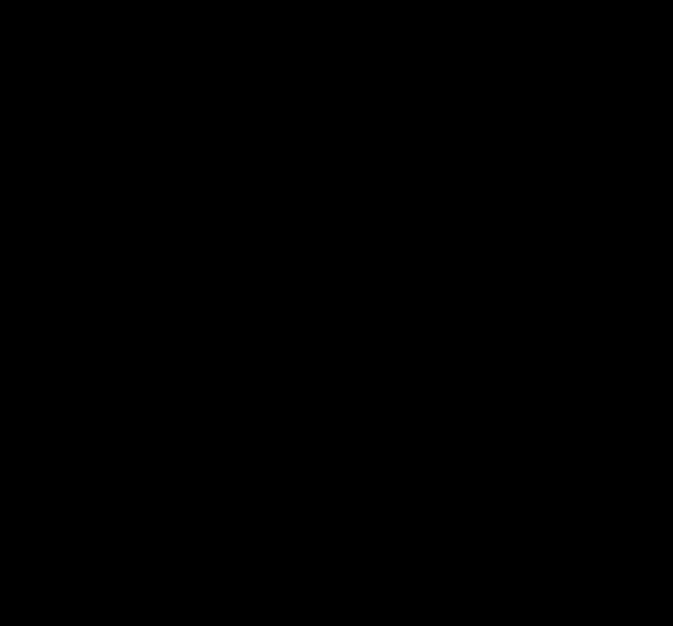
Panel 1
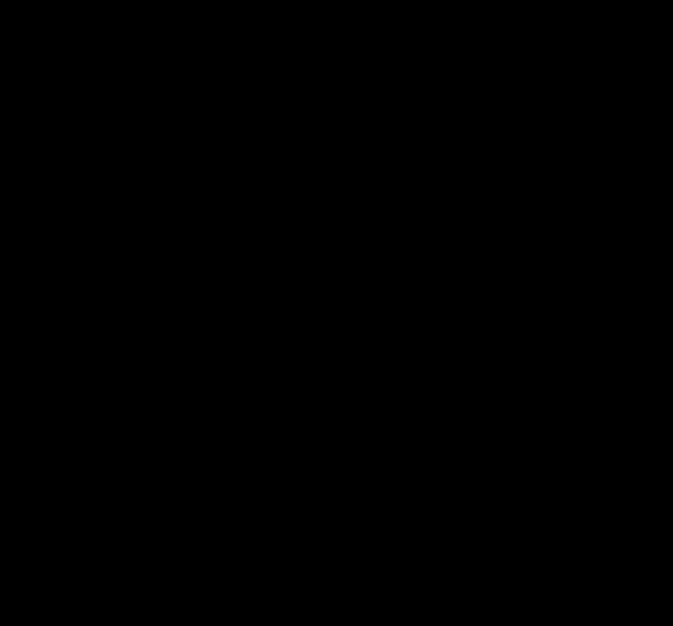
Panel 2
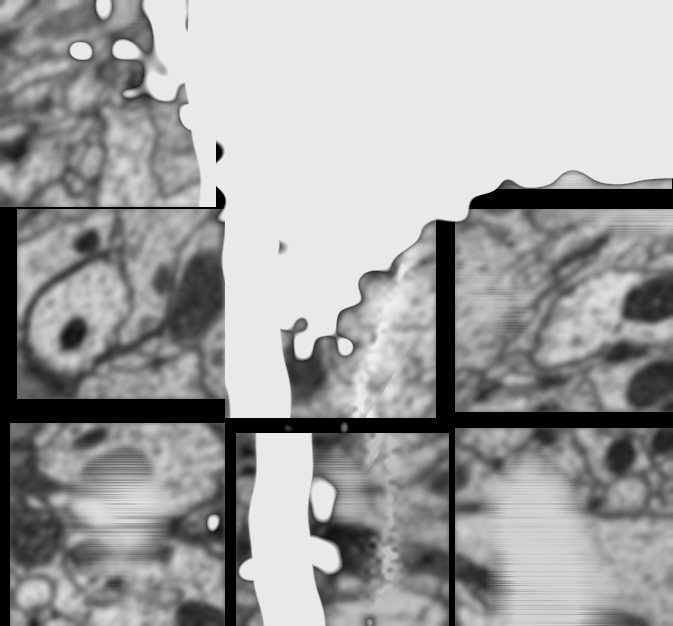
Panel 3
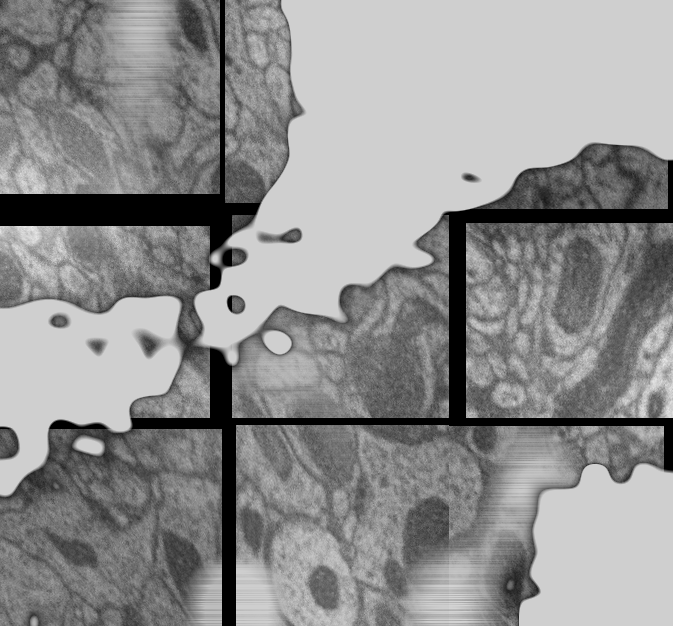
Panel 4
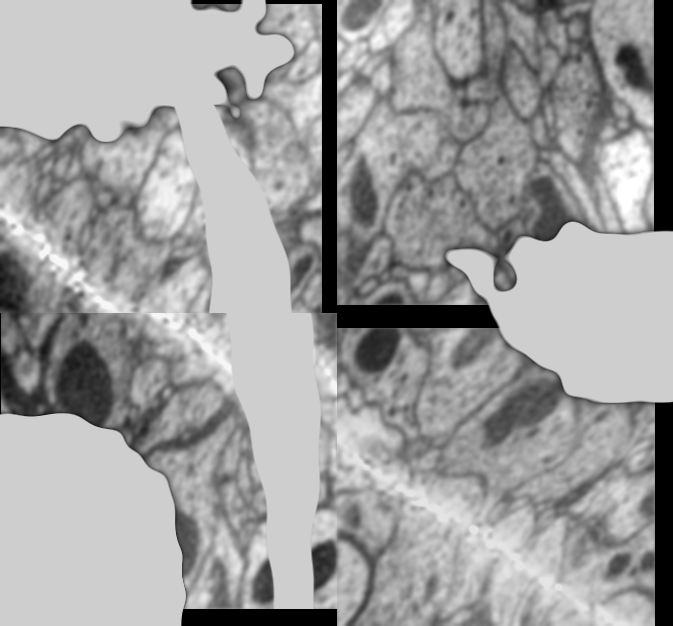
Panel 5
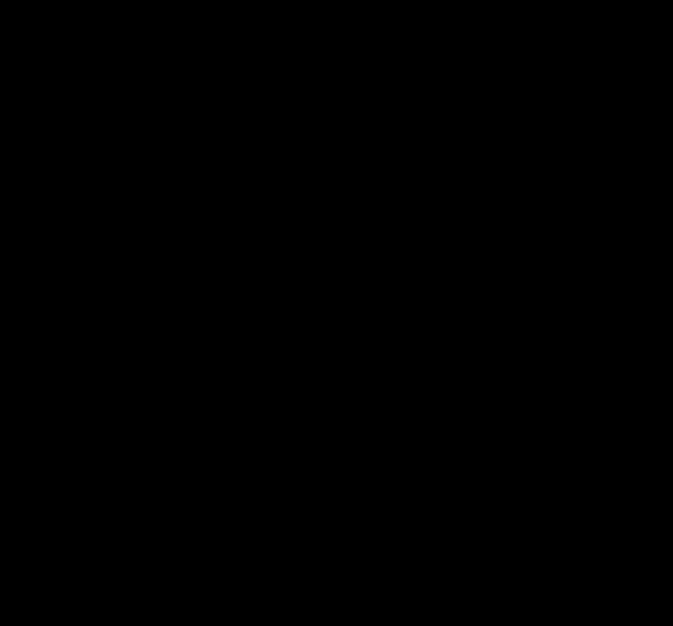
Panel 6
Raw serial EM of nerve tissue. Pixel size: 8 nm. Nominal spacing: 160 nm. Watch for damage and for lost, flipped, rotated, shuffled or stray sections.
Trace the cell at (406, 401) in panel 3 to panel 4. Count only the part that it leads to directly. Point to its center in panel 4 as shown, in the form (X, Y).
(495, 300)

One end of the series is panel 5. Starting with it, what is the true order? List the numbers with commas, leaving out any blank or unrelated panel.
5, 4, 3

